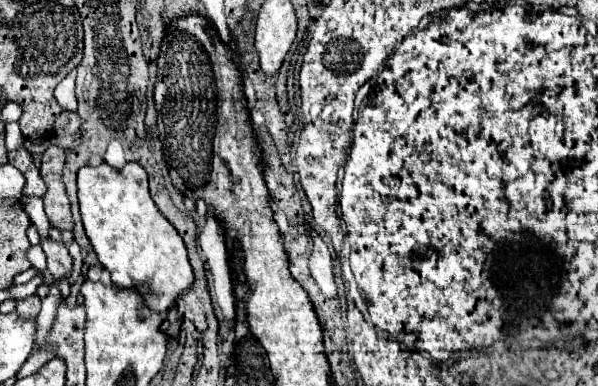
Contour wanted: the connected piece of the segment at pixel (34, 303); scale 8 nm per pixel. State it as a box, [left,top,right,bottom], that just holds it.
[16,294,40,318]

